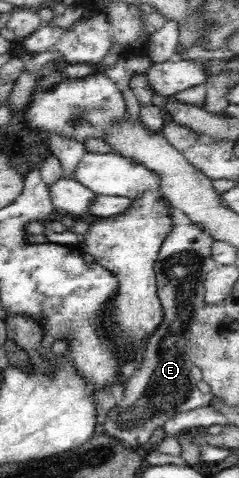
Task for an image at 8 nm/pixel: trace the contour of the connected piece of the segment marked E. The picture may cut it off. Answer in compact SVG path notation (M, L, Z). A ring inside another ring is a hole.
M171 208L171 220L173 229L163 240L153 264L163 321L143 340L143 361L133 377L123 385L123 397L117 399L102 423L103 433L118 438L127 448L147 446L155 429L162 427L165 421L179 412L205 407L212 398L210 393L205 395L197 388L197 380L191 376L194 364L191 362L188 329L195 313L206 304L206 273L216 266L211 257L214 240L197 228L179 208Z

